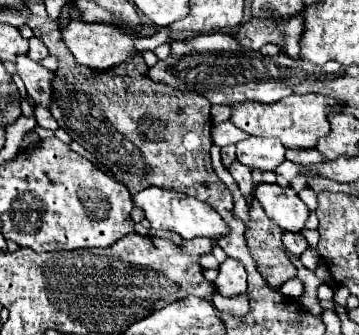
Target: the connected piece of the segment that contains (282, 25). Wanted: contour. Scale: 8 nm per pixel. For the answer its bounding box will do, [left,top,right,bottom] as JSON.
[235,16,303,58]

